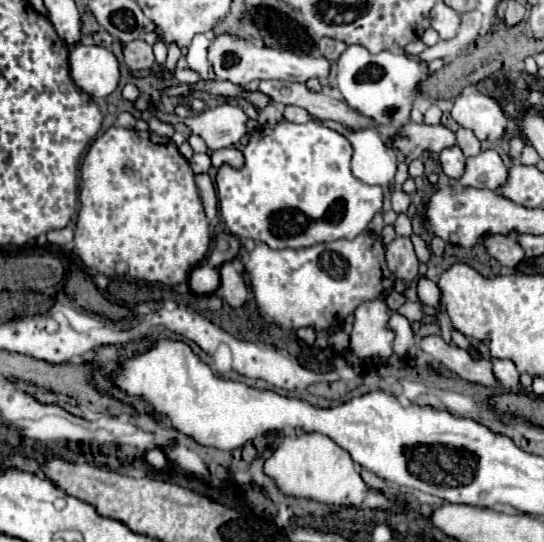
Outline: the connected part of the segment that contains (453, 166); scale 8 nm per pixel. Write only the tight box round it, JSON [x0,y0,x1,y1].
[440,146,466,180]

